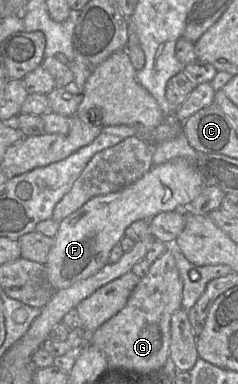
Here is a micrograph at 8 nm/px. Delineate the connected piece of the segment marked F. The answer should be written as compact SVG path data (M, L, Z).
M175 158L153 165L139 180L120 191L91 198L59 223L44 264L49 283L57 291L97 273L108 263L112 248L125 236L128 226L139 220L149 221L162 212L187 209L205 186L195 163Z

